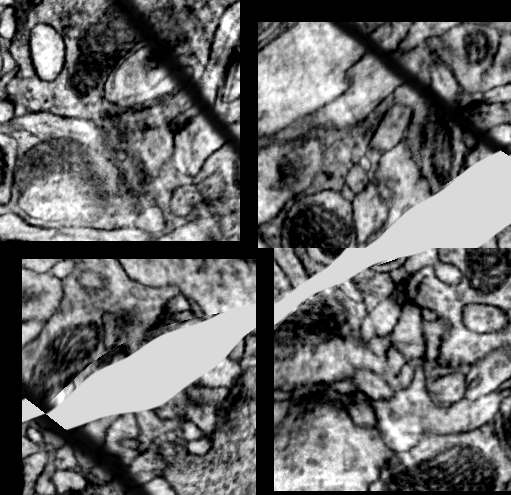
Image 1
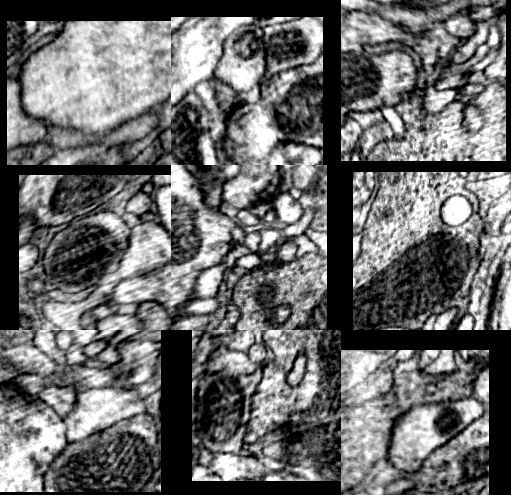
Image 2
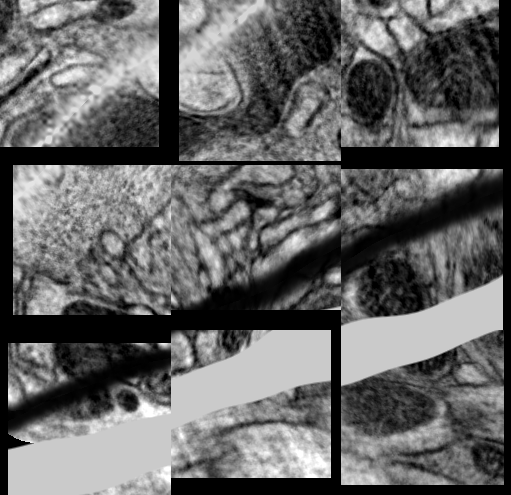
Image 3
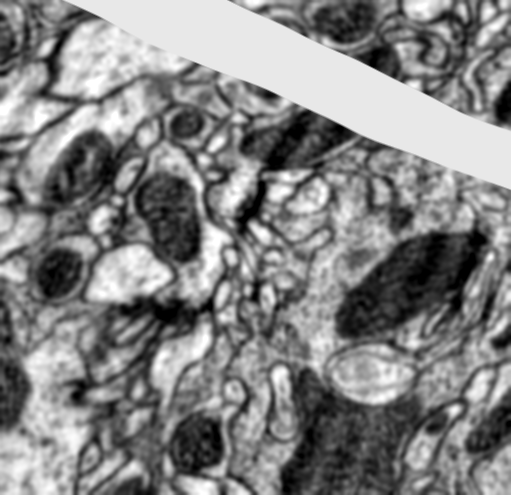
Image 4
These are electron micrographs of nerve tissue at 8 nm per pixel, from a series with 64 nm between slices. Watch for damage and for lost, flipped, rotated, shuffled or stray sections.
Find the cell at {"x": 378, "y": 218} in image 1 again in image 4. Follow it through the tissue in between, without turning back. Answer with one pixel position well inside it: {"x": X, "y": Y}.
{"x": 128, "y": 274}

